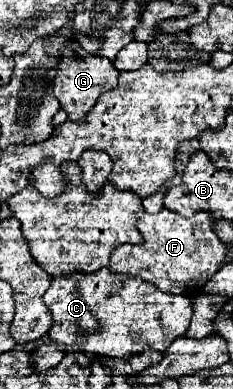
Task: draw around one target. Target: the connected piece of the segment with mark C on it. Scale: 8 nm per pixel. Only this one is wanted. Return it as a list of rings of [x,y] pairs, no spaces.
[[[106,267],[92,275],[72,273],[52,279],[50,289],[44,293],[44,303],[54,319],[48,333],[52,341],[114,359],[130,359],[144,353],[146,347],[164,353],[176,337],[186,335],[192,317],[192,305],[186,295],[162,293],[148,281],[112,273]]]

